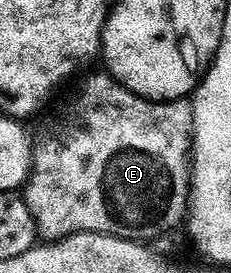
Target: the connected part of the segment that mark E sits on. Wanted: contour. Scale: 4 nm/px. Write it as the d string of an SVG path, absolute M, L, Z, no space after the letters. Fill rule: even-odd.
M100 70L89 76L81 84L81 89L74 96L65 100L65 105L54 114L41 137L31 144L32 163L28 179L23 185L23 199L31 210L33 221L37 224L38 237L49 242L56 242L73 232L106 232L119 238L153 242L160 232L173 228L184 221L187 216L187 185L191 180L191 133L193 130L193 105L188 99L178 100L144 100L127 90L119 81L114 80L108 71Z

